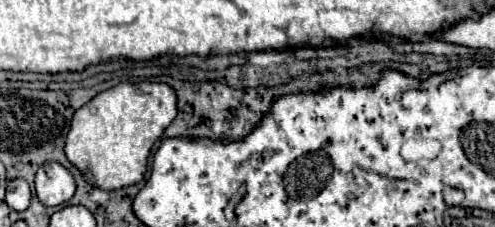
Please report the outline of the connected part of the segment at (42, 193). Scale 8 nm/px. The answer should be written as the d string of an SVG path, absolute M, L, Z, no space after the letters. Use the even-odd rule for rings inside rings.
M47 163L35 175L35 193L45 207L67 203L75 193L75 179L61 163Z

